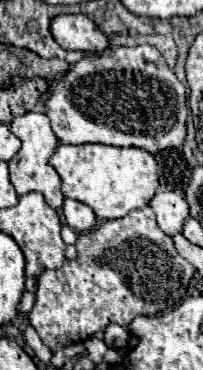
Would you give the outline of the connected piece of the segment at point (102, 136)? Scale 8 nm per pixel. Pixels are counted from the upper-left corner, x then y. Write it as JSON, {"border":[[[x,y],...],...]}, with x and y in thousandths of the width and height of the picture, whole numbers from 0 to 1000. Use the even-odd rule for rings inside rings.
{"border":[[[739,119],[571,124],[502,146],[424,151],[365,173],[296,216],[276,216],[217,254],[217,308],[256,330],[256,357],[305,389],[542,389],[660,395],[749,416],[818,400],[887,400],[916,368],[916,238],[828,184],[798,146]]]}

